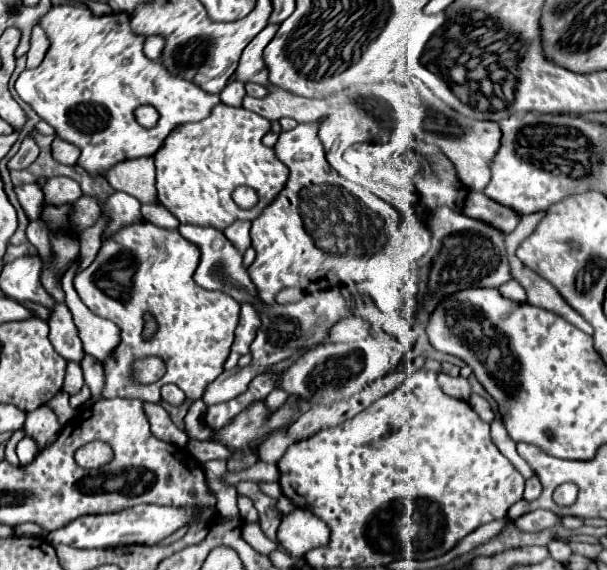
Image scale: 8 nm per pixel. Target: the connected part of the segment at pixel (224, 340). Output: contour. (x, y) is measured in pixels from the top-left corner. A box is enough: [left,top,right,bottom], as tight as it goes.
[75,222,239,404]

